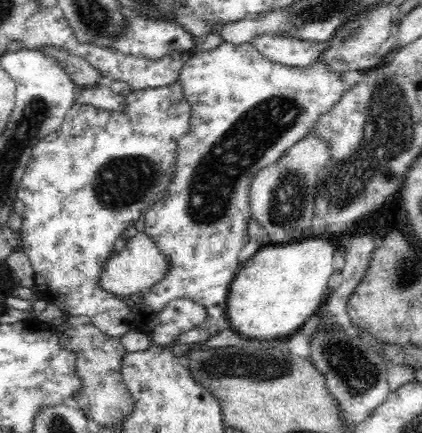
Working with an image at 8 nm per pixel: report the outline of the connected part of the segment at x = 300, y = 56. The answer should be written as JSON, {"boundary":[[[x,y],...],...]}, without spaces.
{"boundary":[[[274,34],[252,39],[252,45],[264,58],[273,63],[300,68],[320,64],[324,50],[330,47],[327,41],[302,41],[292,36],[274,36]]]}

